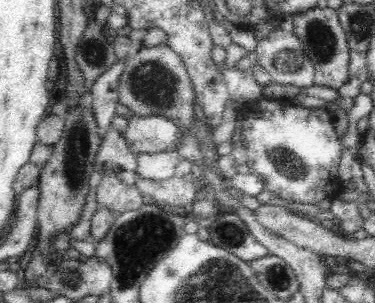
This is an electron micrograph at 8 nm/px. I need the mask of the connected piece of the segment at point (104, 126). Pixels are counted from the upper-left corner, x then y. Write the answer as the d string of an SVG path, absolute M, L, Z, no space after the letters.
M118 59L106 72L88 85L92 94L91 108L96 115L98 133L104 136L111 129L112 117L116 114L118 104L118 80L126 66L126 59Z

